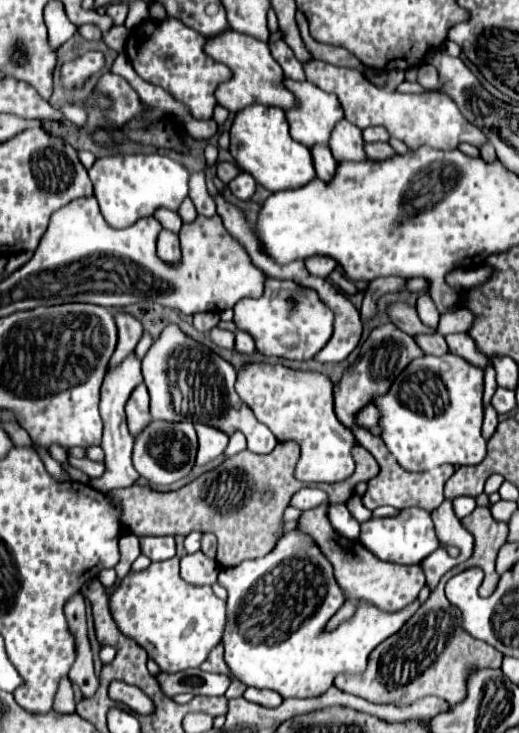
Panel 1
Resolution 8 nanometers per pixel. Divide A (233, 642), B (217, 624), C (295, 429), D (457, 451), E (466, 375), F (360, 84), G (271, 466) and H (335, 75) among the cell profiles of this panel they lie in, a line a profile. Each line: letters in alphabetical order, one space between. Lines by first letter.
A
B
C
D E
F H
G

